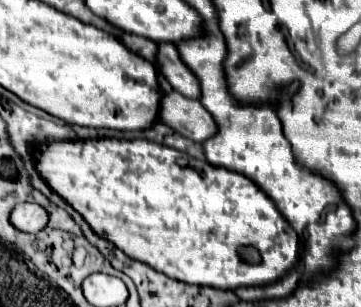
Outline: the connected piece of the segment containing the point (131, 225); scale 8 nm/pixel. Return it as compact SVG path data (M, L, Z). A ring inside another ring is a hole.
M93 139L39 145L35 163L51 189L79 211L97 235L171 279L231 291L239 287L263 287L283 279L299 261L299 237L277 211L275 203L241 173L195 159L181 165L181 157L179 151L145 139ZM241 247L253 247L259 253L259 263L245 261Z

